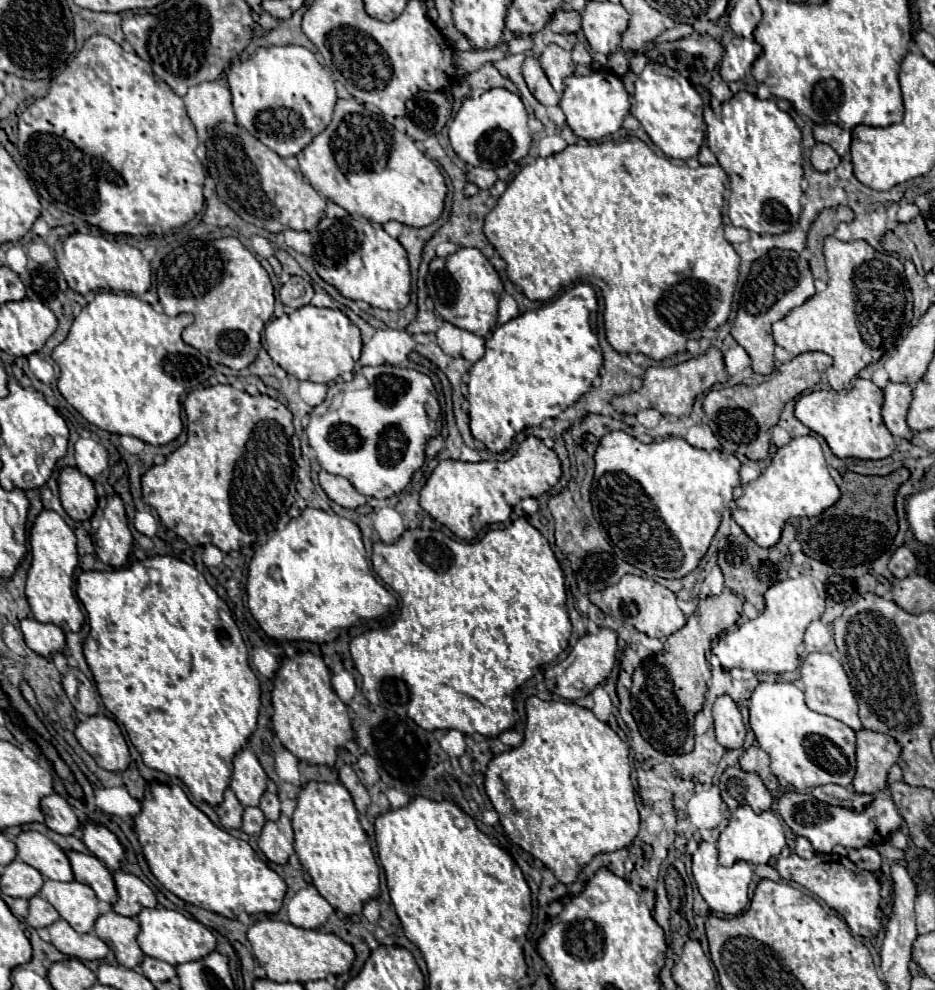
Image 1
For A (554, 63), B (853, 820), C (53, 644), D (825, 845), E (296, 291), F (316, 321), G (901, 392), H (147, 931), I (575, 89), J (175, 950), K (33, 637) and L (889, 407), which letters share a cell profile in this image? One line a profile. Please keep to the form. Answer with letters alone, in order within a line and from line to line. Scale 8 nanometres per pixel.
A
B D
C K
E
F
G L
H J
I

